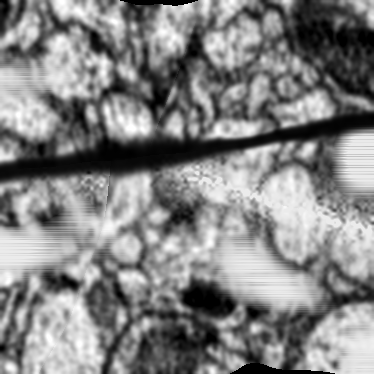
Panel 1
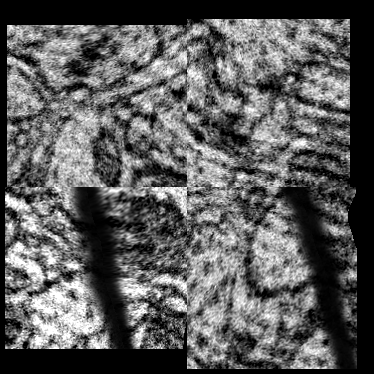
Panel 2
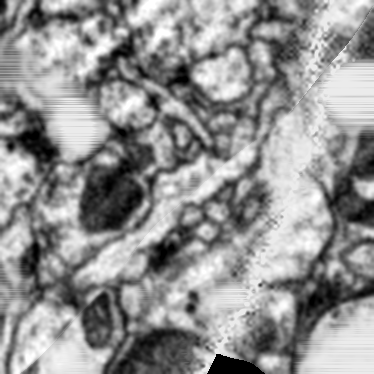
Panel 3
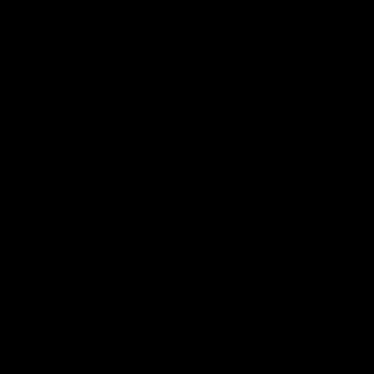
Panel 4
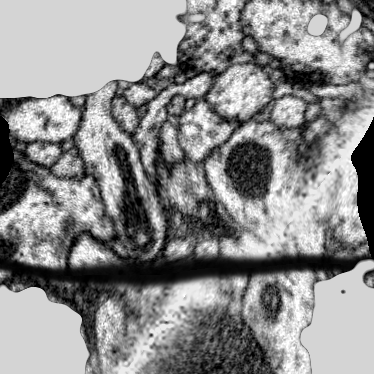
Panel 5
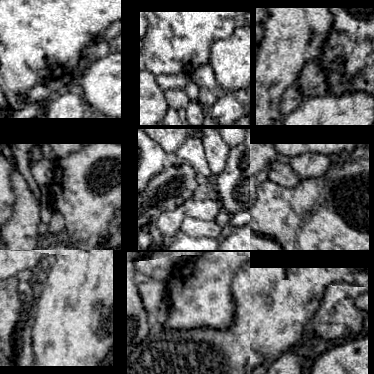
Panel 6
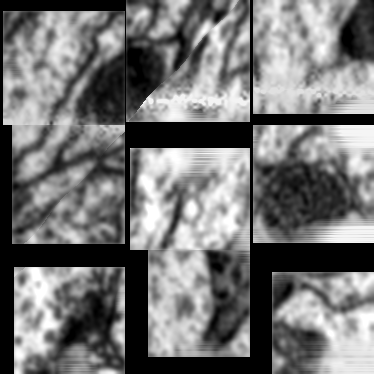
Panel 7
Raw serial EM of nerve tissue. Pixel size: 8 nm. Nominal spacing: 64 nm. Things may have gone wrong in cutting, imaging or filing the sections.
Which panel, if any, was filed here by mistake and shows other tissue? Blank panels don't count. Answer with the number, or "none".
7

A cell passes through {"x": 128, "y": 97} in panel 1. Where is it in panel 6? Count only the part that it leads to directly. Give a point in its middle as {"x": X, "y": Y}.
{"x": 116, "y": 86}

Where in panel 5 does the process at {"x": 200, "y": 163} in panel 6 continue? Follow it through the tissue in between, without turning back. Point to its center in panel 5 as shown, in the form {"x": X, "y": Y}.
{"x": 169, "y": 147}

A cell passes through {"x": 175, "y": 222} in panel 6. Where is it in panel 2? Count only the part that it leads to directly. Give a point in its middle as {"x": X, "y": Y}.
{"x": 197, "y": 202}

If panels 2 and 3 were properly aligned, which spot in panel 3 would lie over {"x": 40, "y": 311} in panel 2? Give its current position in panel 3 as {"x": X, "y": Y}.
{"x": 162, "y": 189}

